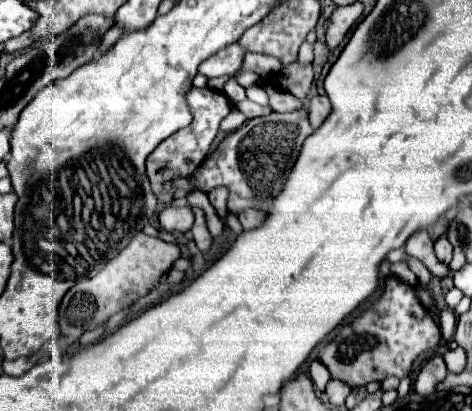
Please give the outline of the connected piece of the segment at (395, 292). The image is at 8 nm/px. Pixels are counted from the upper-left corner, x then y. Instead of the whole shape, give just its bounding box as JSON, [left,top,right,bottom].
[319,276,441,388]

